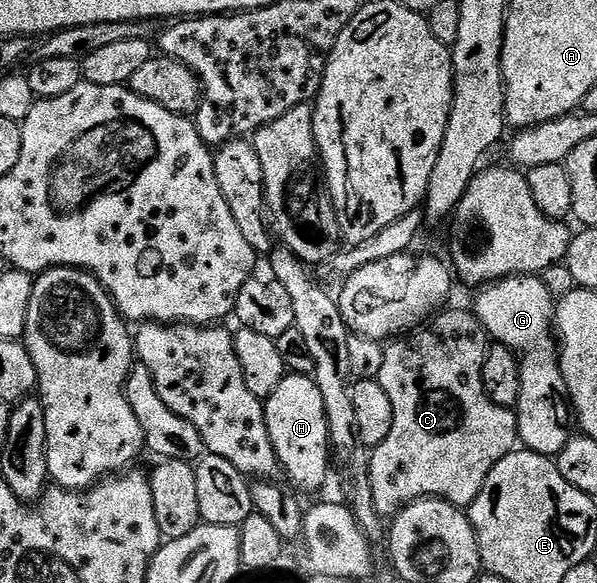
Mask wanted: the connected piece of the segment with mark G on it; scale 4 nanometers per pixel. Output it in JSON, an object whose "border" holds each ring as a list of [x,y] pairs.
{"border":[[[516,275],[478,290],[473,312],[492,342],[511,349],[519,359],[521,395],[517,406],[519,441],[533,453],[554,458],[573,436],[573,406],[559,366],[555,327],[556,298],[539,275]]]}

